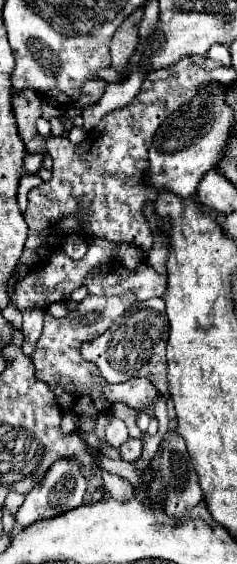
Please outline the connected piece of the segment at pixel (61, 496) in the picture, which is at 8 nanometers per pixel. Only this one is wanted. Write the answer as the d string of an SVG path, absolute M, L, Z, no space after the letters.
M75 457L57 459L55 463L51 463L51 467L43 475L43 479L27 493L25 503L17 511L17 523L21 527L27 527L27 525L31 525L39 519L49 519L49 517L63 515L65 511L71 511L71 509L75 509L83 503L85 491L87 491L87 479L83 475L83 467L75 461Z

